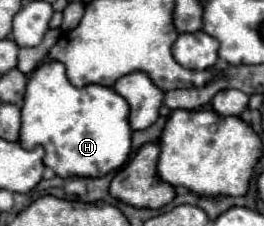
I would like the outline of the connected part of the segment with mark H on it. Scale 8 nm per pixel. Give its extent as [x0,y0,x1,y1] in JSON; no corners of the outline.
[20,61,132,177]

